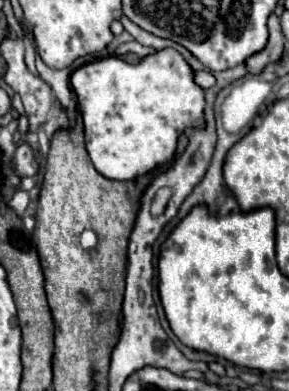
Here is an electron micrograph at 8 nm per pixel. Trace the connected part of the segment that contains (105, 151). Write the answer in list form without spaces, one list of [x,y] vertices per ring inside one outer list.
[[[173,48],[157,50],[139,64],[125,64],[115,56],[89,62],[71,74],[71,86],[77,94],[79,112],[85,124],[85,142],[91,162],[95,170],[109,180],[137,180],[147,176],[157,166],[173,160],[177,140],[187,126],[203,126],[205,90],[195,84],[193,68]]]

